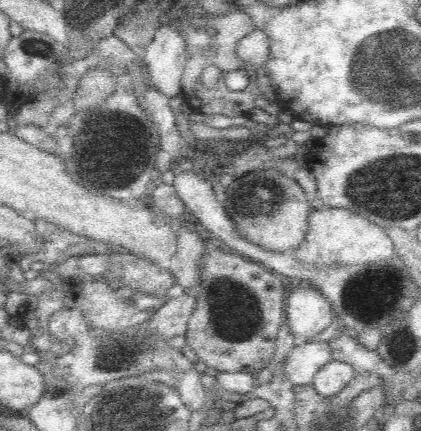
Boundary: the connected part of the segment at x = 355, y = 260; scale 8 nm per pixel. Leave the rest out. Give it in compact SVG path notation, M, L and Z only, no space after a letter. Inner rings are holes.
M316 208L308 220L308 236L306 242L294 250L294 258L308 268L332 268L332 266L362 266L374 262L386 262L392 258L392 240L388 238L388 230L382 230L374 222L352 214L342 208Z

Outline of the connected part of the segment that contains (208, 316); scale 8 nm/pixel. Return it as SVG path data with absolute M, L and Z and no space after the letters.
M214 246L204 258L200 274L202 282L198 286L196 310L184 334L190 356L200 368L208 366L218 372L258 374L270 368L286 312L288 292L284 292L284 284L260 262Z

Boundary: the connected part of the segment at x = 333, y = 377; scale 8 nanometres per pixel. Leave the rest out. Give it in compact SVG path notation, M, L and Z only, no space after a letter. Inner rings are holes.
M330 360L326 366L322 366L316 374L314 374L314 390L320 398L334 398L336 394L340 394L350 380L354 378L354 366L346 364L346 362L336 362Z

